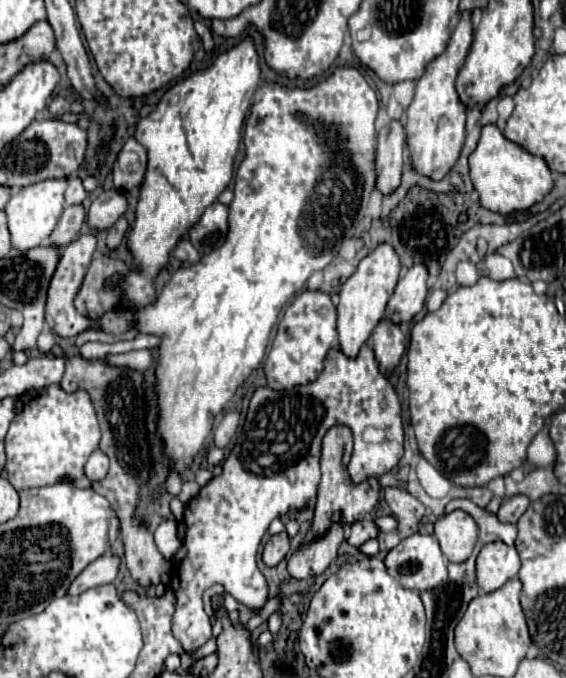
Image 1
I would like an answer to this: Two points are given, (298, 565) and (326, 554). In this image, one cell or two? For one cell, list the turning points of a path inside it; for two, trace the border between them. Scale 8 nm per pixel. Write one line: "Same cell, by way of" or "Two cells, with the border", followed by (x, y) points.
Same cell, by way of (317, 547)

